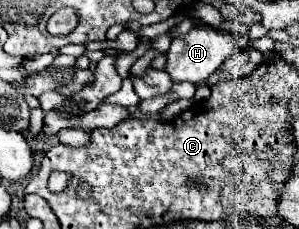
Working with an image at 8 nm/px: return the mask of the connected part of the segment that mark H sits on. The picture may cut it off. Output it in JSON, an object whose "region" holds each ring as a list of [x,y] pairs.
{"region":[[[193,25],[191,31],[187,31],[185,35],[173,39],[169,53],[167,53],[167,73],[171,75],[171,79],[175,83],[179,81],[191,81],[191,83],[205,83],[221,63],[225,63],[233,53],[237,51],[235,47],[235,35],[231,33],[223,33],[223,31],[215,31],[209,25]]]}

